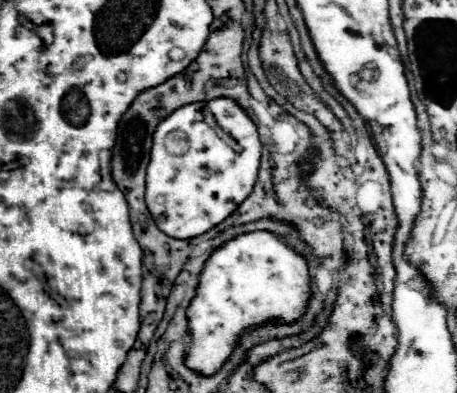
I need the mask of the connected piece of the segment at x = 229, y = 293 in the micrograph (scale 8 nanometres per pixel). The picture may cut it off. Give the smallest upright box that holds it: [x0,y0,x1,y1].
[186,231,308,375]

